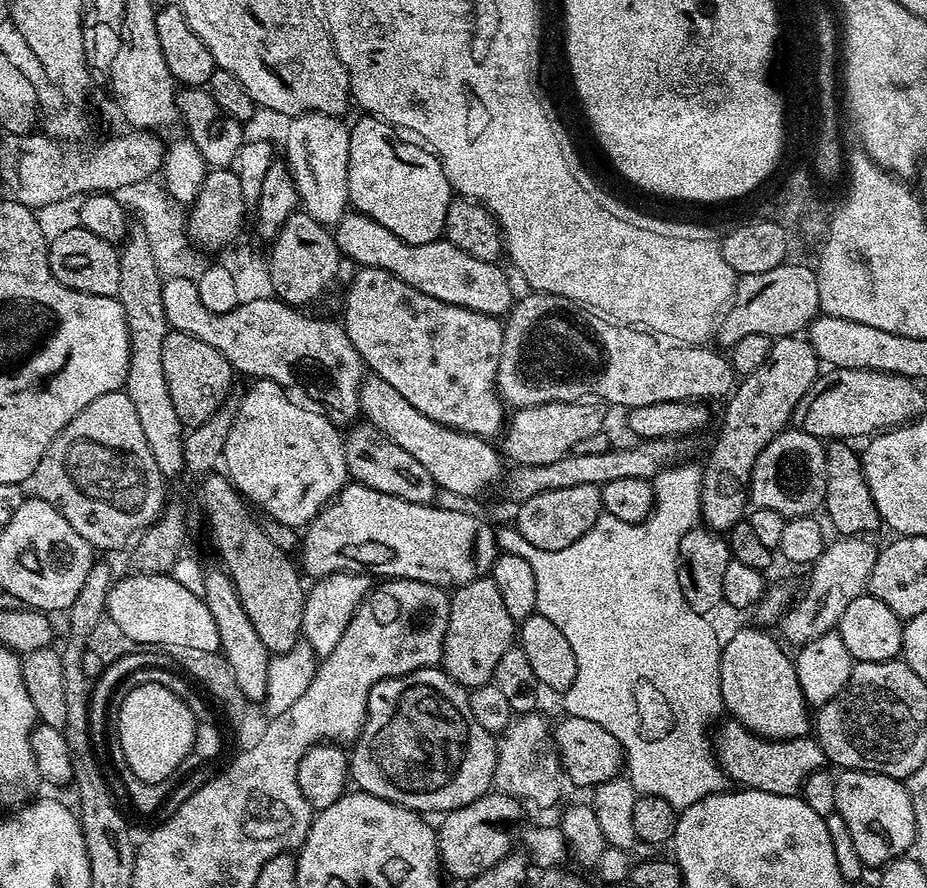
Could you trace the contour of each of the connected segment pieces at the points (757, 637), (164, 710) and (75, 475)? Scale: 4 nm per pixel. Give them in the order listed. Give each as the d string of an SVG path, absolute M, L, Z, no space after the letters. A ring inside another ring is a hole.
M755 627L740 628L729 640L723 641L720 685L724 712L754 734L765 736L768 740L807 736L810 732L810 705L802 694L793 657L784 653L785 645L768 633L771 631Z
M148 682L140 683L138 690L130 690L114 724L114 735L120 739L130 770L134 770L142 782L151 784L171 781L171 776L180 772L180 764L190 754L198 731L198 719L178 693L171 692L164 684Z
M123 390L111 392L110 394L102 394L102 398L94 398L94 402L87 404L87 406L60 431L60 436L54 438L54 442L46 450L42 462L38 462L36 472L32 476L30 484L31 487L36 487L35 495L39 497L39 499L50 502L50 506L54 506L54 510L58 510L58 514L62 514L62 518L66 518L66 522L70 522L70 526L74 526L74 530L78 530L78 534L82 534L82 538L86 538L86 542L91 544L93 549L96 550L100 550L100 548L120 548L127 540L129 540L129 542L135 541L145 529L157 523L166 505L166 498L164 498L166 477L158 470L158 466L154 462L154 454L150 454L150 446L146 442L146 434L142 434L142 425L138 423L138 414L134 410L130 398Z

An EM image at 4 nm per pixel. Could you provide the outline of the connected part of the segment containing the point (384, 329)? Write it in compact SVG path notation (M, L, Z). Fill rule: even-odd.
M360 268L357 273L344 300L342 323L367 371L390 382L390 386L394 386L414 410L422 410L426 418L471 436L499 437L506 424L506 405L496 390L503 323L497 317L430 298L430 294L414 290L414 286L386 270Z

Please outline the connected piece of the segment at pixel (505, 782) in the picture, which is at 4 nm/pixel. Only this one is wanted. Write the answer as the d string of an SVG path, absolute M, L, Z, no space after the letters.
M539 711L521 715L503 733L496 750L492 783L495 791L505 792L525 806L552 808L560 800L560 791L566 788L566 777L556 752L553 725L540 715Z

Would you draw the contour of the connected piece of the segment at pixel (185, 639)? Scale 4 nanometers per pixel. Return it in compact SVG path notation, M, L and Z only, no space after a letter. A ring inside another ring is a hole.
M137 571L133 575L124 576L121 580L119 577L108 591L107 619L112 619L113 626L126 639L133 640L136 646L159 646L164 650L174 650L178 646L186 646L190 650L220 652L218 626L214 626L214 618L210 615L203 596L192 593L170 574Z

